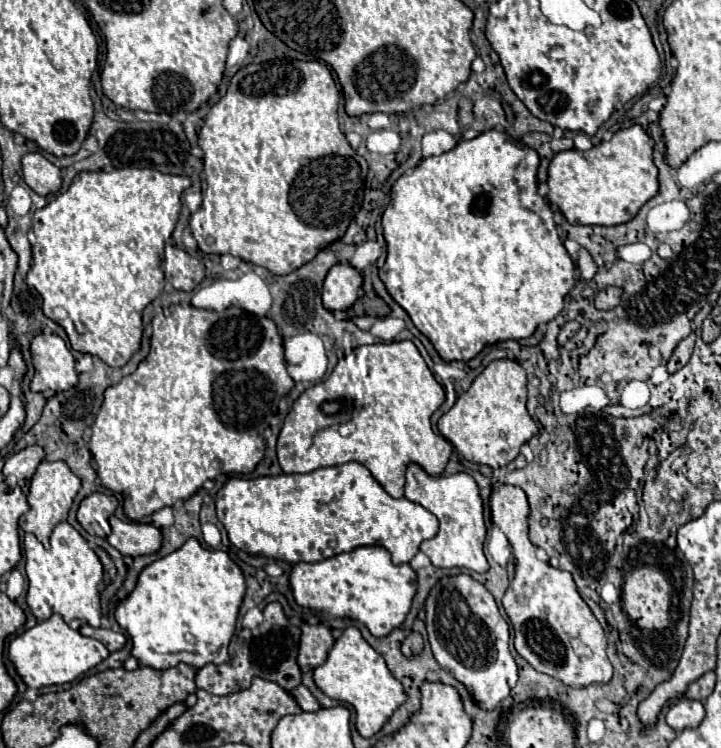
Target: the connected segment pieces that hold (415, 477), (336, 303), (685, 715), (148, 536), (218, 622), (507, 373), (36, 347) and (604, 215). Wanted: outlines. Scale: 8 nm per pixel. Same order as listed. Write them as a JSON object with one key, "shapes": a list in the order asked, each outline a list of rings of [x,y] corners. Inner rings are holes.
{"shapes":[[[[417,464],[407,466],[407,484],[405,498],[411,502],[419,502],[423,508],[433,512],[439,518],[439,532],[435,538],[425,540],[421,544],[421,552],[425,552],[433,566],[437,568],[467,568],[473,572],[487,572],[489,564],[483,554],[483,542],[487,536],[485,520],[483,520],[483,500],[479,494],[479,486],[467,472],[457,472],[451,476],[429,476]]],[[[335,264],[323,284],[323,308],[329,312],[347,310],[355,304],[363,278],[349,264]]],[[[679,698],[667,710],[667,724],[679,732],[683,728],[697,728],[703,716],[705,716],[705,708],[699,700]]],[[[117,516],[109,520],[113,532],[107,538],[113,548],[117,548],[123,556],[143,556],[155,554],[161,548],[163,536],[161,530],[153,524],[137,524],[137,522],[123,522]]],[[[189,538],[179,550],[155,560],[139,574],[135,590],[117,606],[115,618],[133,642],[131,654],[141,666],[155,670],[173,668],[179,662],[203,668],[205,664],[225,664],[229,660],[227,648],[235,632],[239,606],[245,596],[245,578],[239,566],[221,550],[201,548],[195,538]]],[[[495,360],[473,380],[471,388],[457,398],[455,406],[439,418],[439,430],[465,460],[501,468],[513,462],[519,448],[539,432],[525,408],[525,402],[525,370],[515,360]]],[[[39,334],[31,342],[35,376],[31,380],[33,392],[63,392],[77,384],[75,358],[65,340],[57,334]]],[[[639,126],[613,134],[609,142],[591,152],[565,150],[549,164],[549,202],[557,204],[569,224],[617,226],[635,218],[639,208],[659,192],[657,166],[653,164],[653,140]]]]}

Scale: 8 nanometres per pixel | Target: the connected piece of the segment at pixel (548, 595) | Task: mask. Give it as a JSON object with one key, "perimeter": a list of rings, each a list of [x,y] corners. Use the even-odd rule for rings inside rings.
{"perimeter":[[[501,486],[491,496],[493,524],[507,536],[515,554],[515,576],[503,596],[503,608],[513,624],[515,650],[537,672],[565,682],[571,688],[585,688],[595,682],[609,682],[613,666],[607,658],[607,636],[591,608],[579,596],[573,576],[537,558],[529,540],[529,502],[521,488]]]}

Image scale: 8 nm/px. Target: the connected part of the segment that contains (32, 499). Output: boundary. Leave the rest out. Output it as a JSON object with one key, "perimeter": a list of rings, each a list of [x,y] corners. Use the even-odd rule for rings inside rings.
{"perimeter":[[[43,460],[31,480],[31,488],[29,488],[29,512],[25,514],[25,522],[19,522],[19,528],[23,532],[31,532],[39,538],[39,542],[47,548],[49,544],[49,536],[53,532],[53,528],[63,522],[67,518],[67,512],[73,504],[75,494],[81,488],[81,480],[69,470],[69,466],[65,462],[49,462]]]}

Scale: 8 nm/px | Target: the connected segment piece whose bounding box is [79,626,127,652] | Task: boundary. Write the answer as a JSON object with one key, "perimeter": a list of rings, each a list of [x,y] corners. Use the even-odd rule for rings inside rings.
{"perimeter":[[[83,626],[79,632],[81,632],[83,636],[91,636],[91,638],[95,638],[95,640],[99,640],[101,644],[105,644],[105,648],[107,648],[109,652],[121,650],[121,648],[125,646],[125,642],[127,642],[127,638],[125,638],[123,634],[113,632],[113,630],[107,630],[107,628],[91,628],[91,626]]]}

